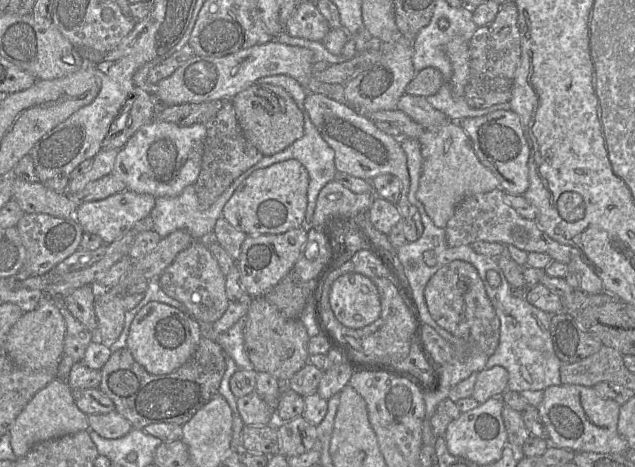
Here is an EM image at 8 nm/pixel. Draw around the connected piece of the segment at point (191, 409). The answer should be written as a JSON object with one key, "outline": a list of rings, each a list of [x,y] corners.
{"outline":[[[201,337],[186,363],[162,375],[149,373],[133,358],[128,348],[121,348],[112,352],[100,369],[101,382],[98,389],[113,401],[115,411],[126,418],[134,429],[142,430],[155,423],[183,425],[218,394],[225,369],[222,347],[207,337]]]}

